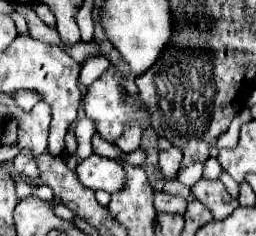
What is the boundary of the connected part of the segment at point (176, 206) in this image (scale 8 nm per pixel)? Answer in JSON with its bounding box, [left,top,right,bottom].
[154,191,186,213]

